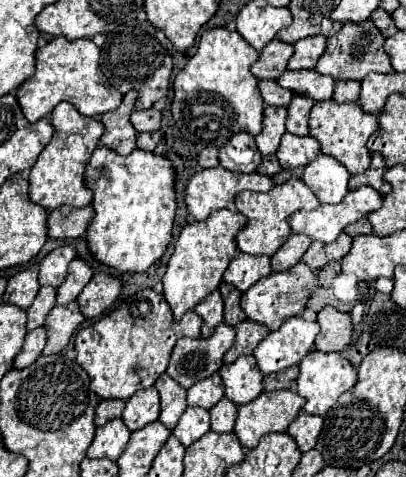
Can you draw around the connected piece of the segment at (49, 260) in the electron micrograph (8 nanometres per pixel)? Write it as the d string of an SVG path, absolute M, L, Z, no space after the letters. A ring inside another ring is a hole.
M62 245L48 253L40 261L40 285L60 287L64 283L64 275L68 273L68 263L76 257L76 249L72 245Z

